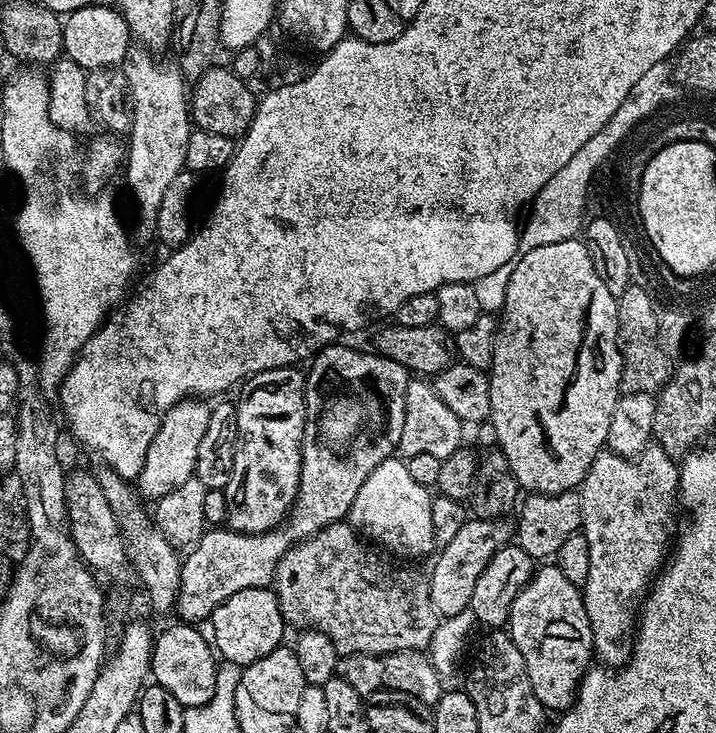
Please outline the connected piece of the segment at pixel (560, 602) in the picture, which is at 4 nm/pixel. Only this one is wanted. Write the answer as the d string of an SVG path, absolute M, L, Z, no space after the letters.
M548 566L533 571L532 580L514 598L506 628L518 650L522 650L524 669L538 702L560 714L576 701L584 673L593 663L592 627L590 618L586 618L583 591L560 568L544 567Z

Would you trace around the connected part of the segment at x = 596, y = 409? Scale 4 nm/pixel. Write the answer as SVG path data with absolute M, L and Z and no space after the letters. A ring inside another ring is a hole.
M577 238L566 242L553 242L550 246L538 246L538 250L524 252L512 264L512 273L506 286L504 307L498 320L494 358L490 369L490 425L496 431L499 451L504 453L506 462L510 462L510 470L519 482L521 489L528 494L553 496L559 492L570 492L579 489L580 483L586 478L594 458L605 451L610 434L610 418L614 418L614 406L622 395L621 380L623 378L624 353L619 336L618 300L606 290L606 282L594 270L592 255L588 253L588 245L583 239Z

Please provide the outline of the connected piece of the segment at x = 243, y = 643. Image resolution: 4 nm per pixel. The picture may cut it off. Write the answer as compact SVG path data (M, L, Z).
M271 587L238 590L214 610L210 621L210 640L215 651L225 661L247 666L266 658L275 648L281 647L286 631L284 616L280 613L278 597Z

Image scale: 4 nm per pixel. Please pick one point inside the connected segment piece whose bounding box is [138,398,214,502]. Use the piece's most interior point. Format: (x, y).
(171, 460)

